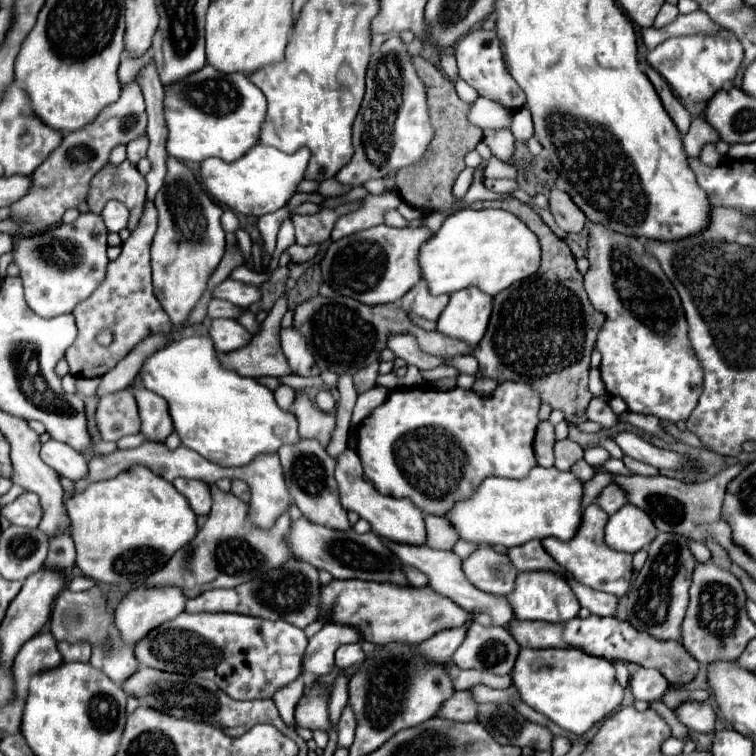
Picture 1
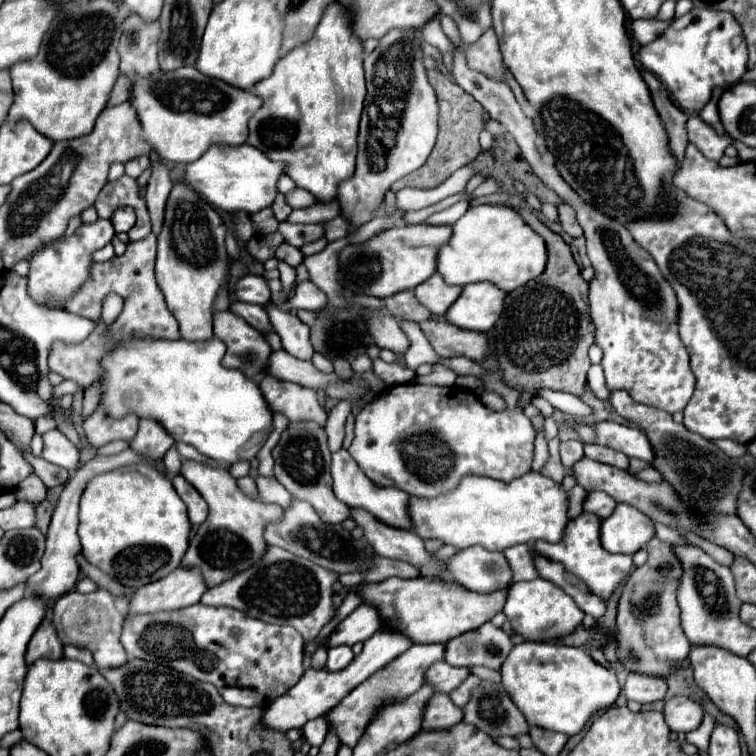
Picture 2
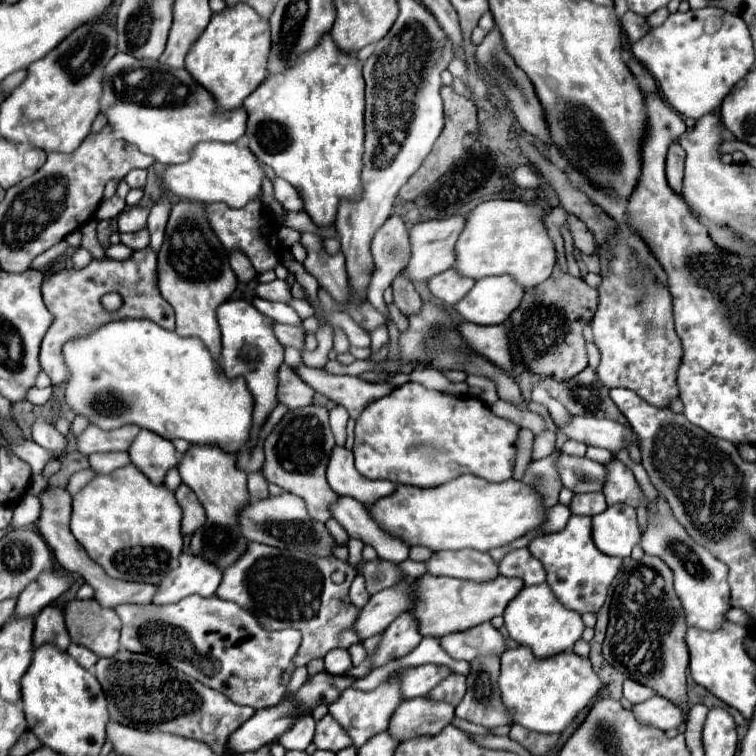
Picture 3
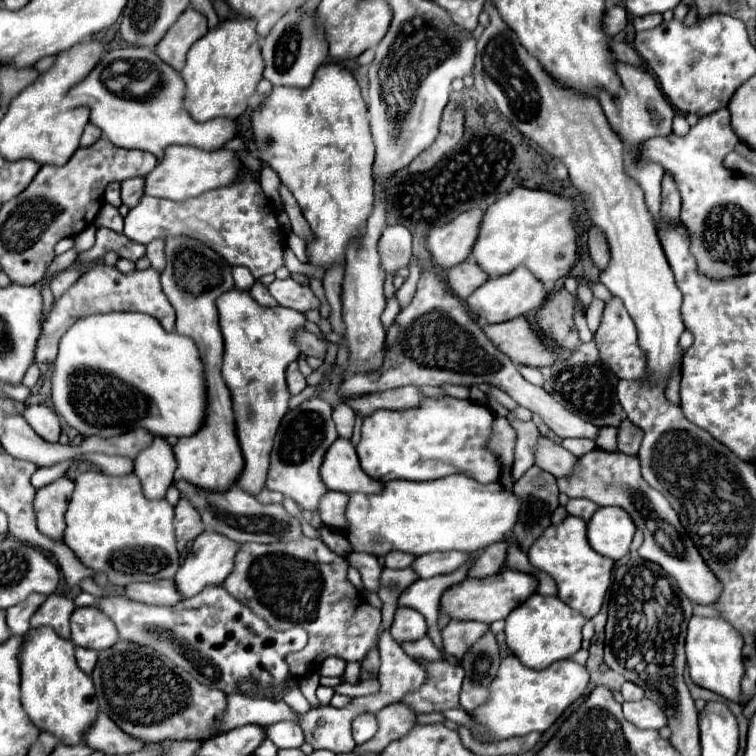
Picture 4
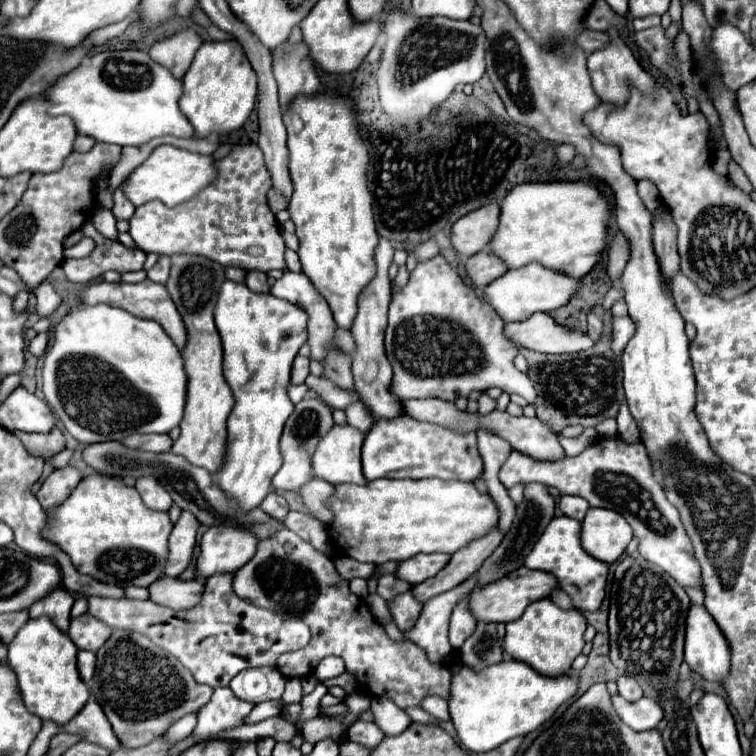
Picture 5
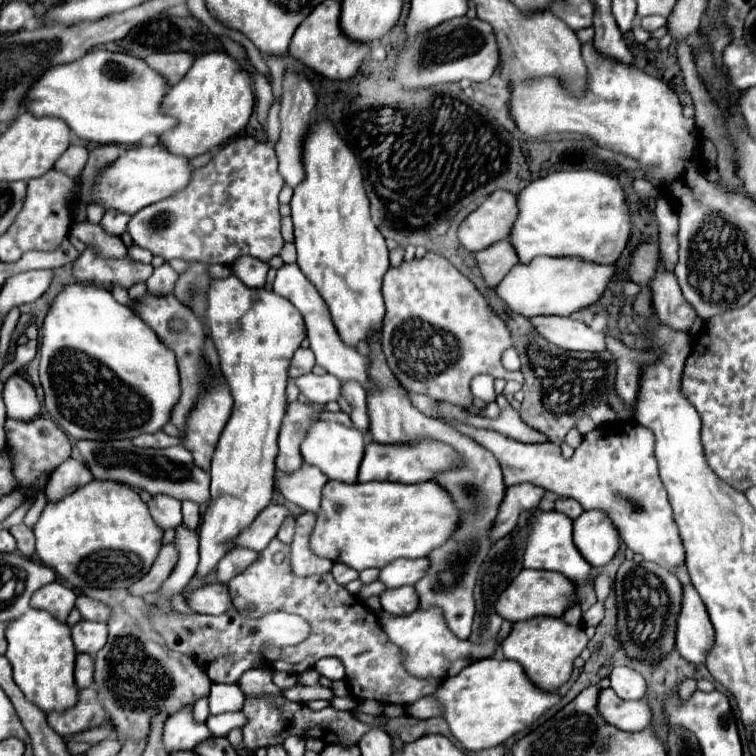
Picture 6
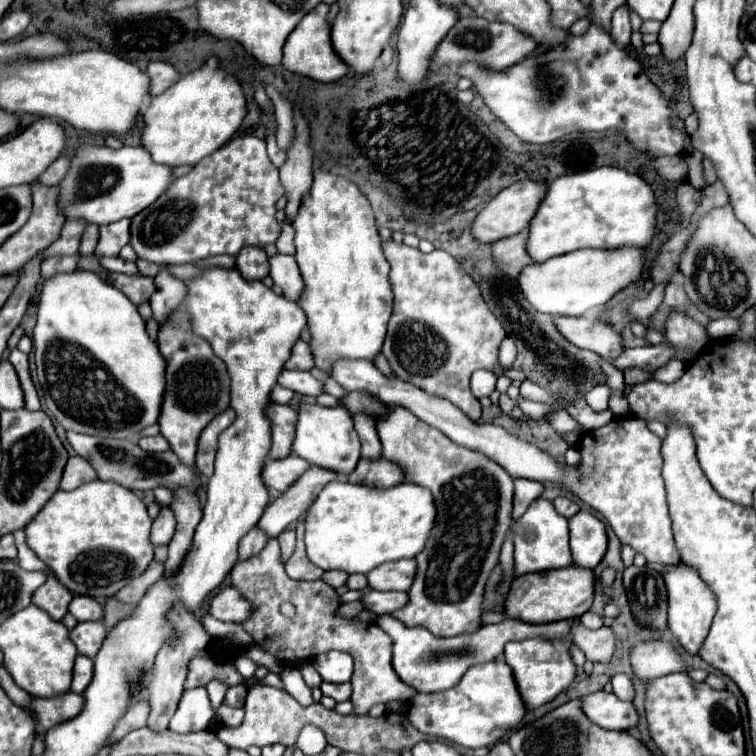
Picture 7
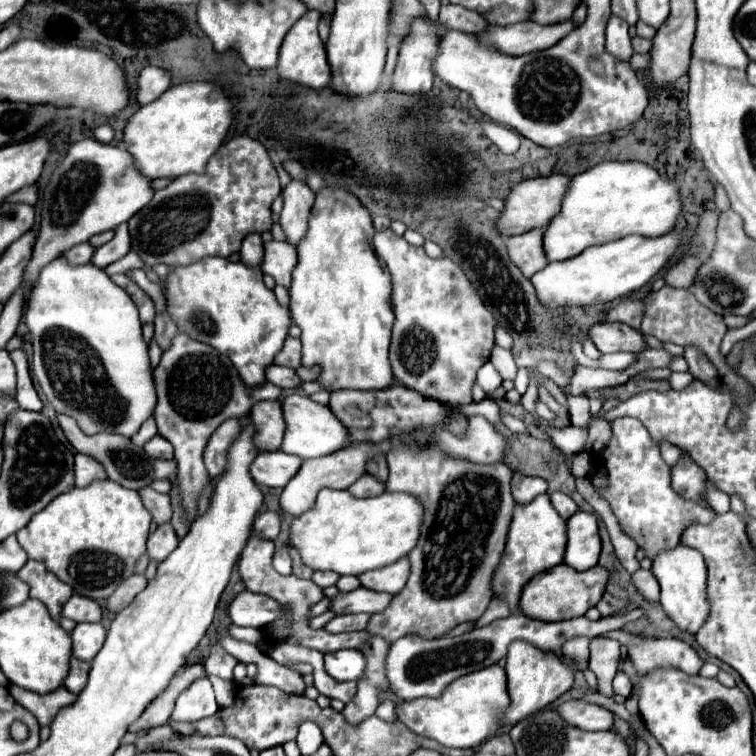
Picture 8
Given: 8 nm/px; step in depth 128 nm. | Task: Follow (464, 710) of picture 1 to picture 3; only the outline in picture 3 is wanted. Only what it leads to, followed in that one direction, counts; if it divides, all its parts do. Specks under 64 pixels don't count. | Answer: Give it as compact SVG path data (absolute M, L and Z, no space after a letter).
M428 698L404 700L392 714L388 734L398 740L410 740L424 734L438 734L454 718L454 708L446 702L432 702Z

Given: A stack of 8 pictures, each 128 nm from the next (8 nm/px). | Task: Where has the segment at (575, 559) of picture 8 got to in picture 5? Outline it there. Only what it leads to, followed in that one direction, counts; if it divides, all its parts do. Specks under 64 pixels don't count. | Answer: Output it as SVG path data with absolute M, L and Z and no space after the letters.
M590 508L582 520L580 544L596 560L614 564L632 540L632 528L624 516L606 508Z

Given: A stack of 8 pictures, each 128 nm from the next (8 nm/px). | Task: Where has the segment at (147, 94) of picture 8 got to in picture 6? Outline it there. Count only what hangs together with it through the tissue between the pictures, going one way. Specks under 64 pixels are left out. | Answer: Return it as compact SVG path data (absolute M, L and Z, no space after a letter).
M156 52L156 54L150 54L146 62L152 70L156 70L166 78L168 86L174 86L184 78L186 70L194 62L194 56L186 52Z

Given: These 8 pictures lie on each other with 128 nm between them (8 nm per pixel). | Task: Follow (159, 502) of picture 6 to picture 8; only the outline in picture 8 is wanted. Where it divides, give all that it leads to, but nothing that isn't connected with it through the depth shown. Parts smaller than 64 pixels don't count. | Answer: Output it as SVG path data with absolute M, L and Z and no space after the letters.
M164 524L158 526L154 534L150 534L148 538L148 556L154 562L164 562L170 552L174 552L174 548L178 546L178 538L176 534L172 534L172 524Z

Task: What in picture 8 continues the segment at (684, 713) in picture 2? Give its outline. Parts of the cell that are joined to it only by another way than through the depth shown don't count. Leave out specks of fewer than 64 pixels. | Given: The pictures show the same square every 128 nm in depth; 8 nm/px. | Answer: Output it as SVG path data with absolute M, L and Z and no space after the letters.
M568 700L562 702L556 712L564 722L568 722L574 728L596 732L596 730L610 730L614 716L610 710L598 706L598 704L586 704L582 700Z

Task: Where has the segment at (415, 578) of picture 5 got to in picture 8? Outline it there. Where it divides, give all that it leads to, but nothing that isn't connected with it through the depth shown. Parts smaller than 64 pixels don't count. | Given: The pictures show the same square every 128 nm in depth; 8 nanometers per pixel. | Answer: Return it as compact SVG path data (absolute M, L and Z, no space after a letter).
M400 558L394 564L388 564L388 566L382 566L382 568L376 568L376 570L368 570L368 572L360 574L358 580L368 590L396 594L396 592L400 592L404 588L404 584L408 580L408 574L410 574L408 560Z

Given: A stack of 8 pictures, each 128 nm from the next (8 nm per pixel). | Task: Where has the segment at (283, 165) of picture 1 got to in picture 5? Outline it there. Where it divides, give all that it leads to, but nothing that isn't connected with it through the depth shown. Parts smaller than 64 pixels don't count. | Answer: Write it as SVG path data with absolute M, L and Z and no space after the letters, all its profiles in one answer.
M162 144L162 146L156 146L152 154L122 182L122 188L124 188L124 196L136 208L152 200L160 200L172 208L196 196L196 192L200 192L208 182L212 182L214 176L216 176L216 168L210 156L202 156L176 146Z

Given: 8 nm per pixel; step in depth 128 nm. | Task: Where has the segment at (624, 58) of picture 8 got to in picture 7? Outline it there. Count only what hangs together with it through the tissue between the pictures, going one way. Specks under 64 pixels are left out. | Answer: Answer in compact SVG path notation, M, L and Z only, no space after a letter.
M620 6L620 8L612 14L610 36L612 36L612 40L614 40L618 46L626 48L626 46L630 46L630 34L632 34L632 30L630 30L628 8L626 8L626 6Z

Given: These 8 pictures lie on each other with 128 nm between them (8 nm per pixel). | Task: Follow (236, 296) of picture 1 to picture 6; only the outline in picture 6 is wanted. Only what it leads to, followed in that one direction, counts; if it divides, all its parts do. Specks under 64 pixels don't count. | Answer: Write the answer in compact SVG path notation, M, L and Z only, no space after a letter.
M282 264L276 270L276 280L274 280L274 292L288 298L304 316L306 328L308 328L308 340L310 340L310 348L316 356L316 364L320 364L322 368L326 368L328 374L336 376L342 384L346 382L358 382L366 392L374 388L374 382L368 376L368 364L370 360L366 356L360 356L354 348L344 346L344 342L340 340L340 336L336 334L336 328L328 316L326 304L320 298L320 294L316 292L316 288L308 282L308 278L302 274L302 270L298 268L298 264Z

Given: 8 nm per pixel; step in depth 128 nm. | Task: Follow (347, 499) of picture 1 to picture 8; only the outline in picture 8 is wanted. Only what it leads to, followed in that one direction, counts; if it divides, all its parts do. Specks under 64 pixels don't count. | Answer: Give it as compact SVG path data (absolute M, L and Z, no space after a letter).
M292 394L282 400L282 414L286 422L286 432L284 432L284 442L282 450L288 454L322 454L328 456L336 450L342 450L344 446L350 446L348 442L348 432L340 422L336 422L336 416L328 406L322 406L318 402L312 402L304 394Z

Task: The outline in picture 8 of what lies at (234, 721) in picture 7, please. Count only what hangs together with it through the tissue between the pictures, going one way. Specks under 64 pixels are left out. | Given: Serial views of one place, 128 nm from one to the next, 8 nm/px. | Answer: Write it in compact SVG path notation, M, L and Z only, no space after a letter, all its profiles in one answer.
M206 674L206 676L208 676L208 680L210 680L212 686L214 686L218 706L220 706L220 708L232 706L232 702L234 702L234 684L228 682L228 680L222 680L222 678L218 678L218 676L210 676L210 674Z

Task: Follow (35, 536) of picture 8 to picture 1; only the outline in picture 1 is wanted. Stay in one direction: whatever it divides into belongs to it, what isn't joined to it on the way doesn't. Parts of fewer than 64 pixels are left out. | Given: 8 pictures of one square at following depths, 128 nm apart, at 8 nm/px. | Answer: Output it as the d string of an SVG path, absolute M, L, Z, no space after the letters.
M132 466L116 478L94 482L88 490L74 494L66 502L66 510L72 520L72 538L78 552L76 566L84 576L106 584L132 586L136 582L144 582L148 576L158 572L176 550L186 546L196 536L196 514L192 514L186 498L168 480L154 474L146 466Z

